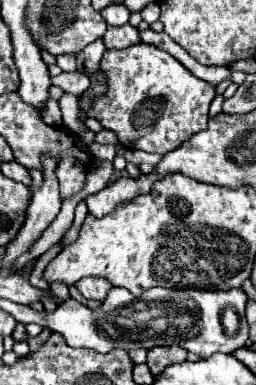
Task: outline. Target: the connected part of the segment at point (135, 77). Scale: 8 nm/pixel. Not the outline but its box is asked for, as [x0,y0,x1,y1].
[88,42,216,154]

